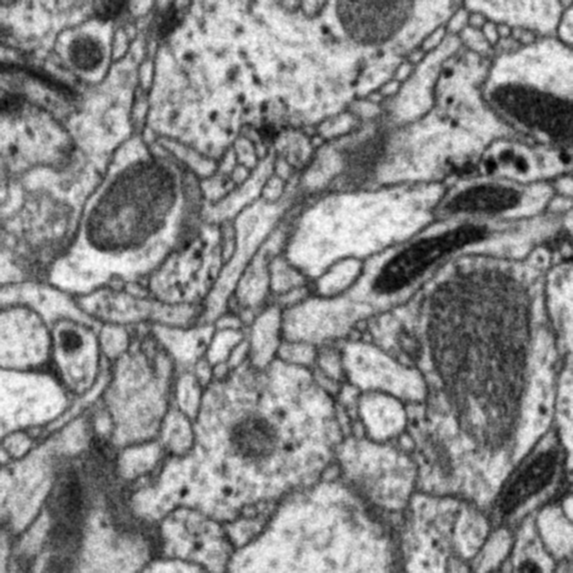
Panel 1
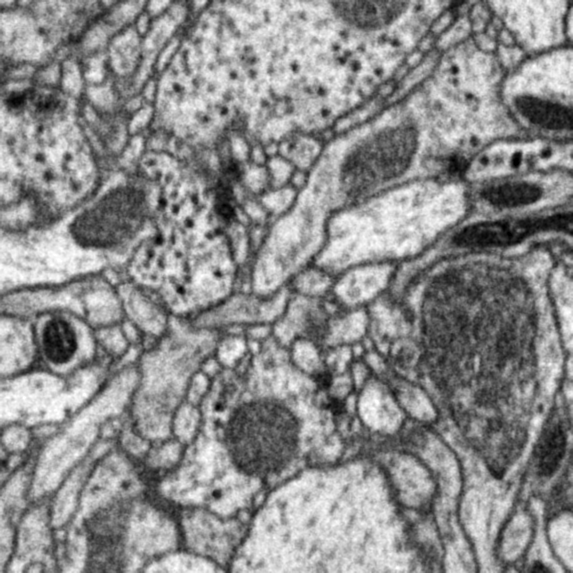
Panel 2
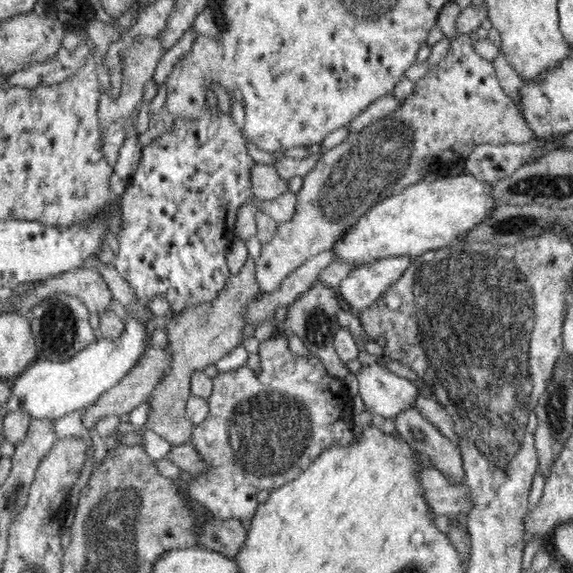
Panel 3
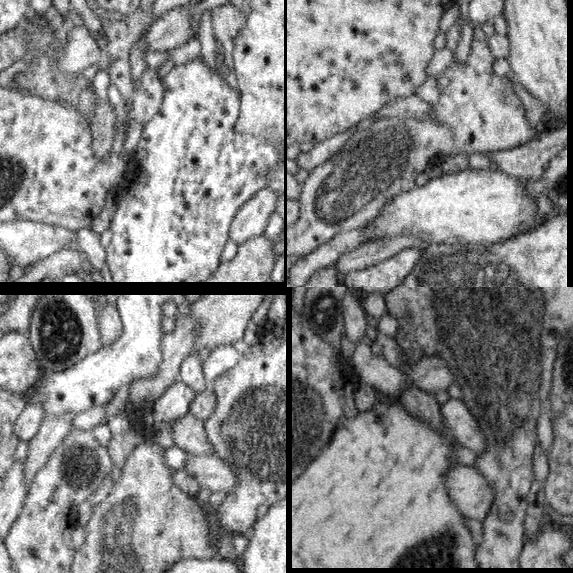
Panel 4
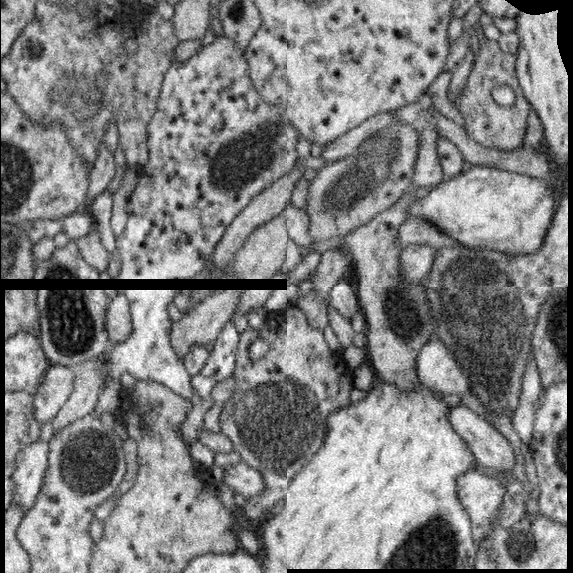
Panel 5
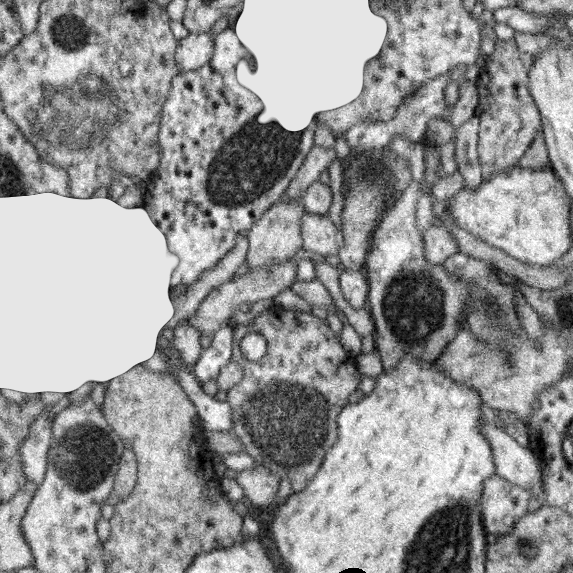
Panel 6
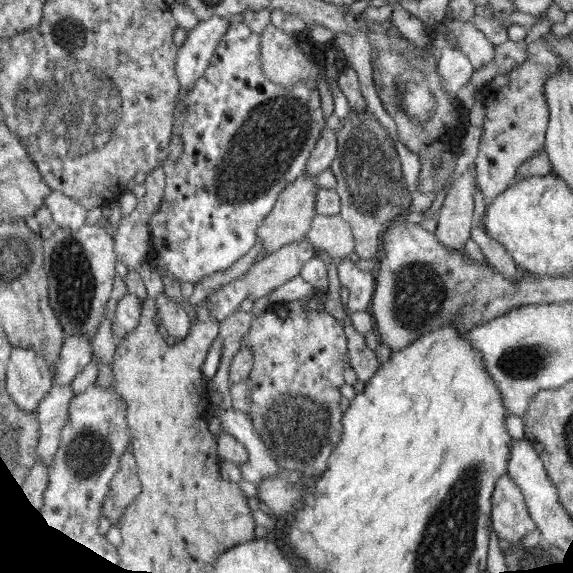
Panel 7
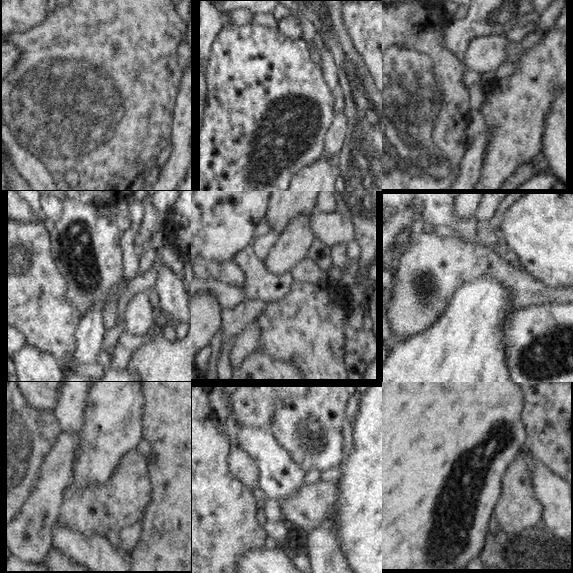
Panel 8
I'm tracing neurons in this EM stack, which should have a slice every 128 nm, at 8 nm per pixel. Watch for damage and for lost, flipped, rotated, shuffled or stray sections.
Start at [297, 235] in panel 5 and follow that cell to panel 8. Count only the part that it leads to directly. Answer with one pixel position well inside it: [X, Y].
[333, 228]

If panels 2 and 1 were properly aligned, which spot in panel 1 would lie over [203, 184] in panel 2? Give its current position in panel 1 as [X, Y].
[203, 177]

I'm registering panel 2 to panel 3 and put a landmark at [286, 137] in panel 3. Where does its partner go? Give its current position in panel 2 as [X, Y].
[290, 135]

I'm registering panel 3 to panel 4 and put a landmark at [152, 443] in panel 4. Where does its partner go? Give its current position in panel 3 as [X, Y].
[153, 436]

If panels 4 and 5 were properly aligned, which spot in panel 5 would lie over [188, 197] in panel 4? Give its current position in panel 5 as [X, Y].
[191, 194]

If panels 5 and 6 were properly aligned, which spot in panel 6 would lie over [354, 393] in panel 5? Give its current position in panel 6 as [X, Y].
[361, 397]

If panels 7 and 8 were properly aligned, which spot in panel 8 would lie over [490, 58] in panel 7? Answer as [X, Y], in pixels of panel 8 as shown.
[483, 55]

